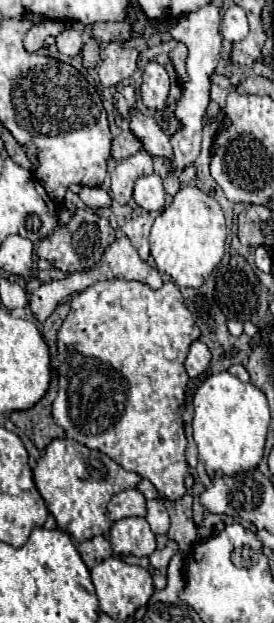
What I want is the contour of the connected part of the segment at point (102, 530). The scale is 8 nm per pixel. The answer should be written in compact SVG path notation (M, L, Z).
M70 438L52 440L34 468L34 484L44 498L50 514L56 518L58 528L68 532L78 542L108 534L110 522L106 518L106 504L110 502L112 494L132 488L138 482L138 474L124 470L100 450L90 450Z

